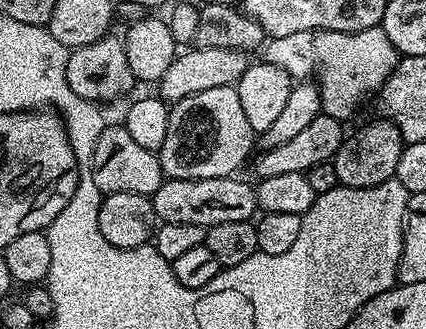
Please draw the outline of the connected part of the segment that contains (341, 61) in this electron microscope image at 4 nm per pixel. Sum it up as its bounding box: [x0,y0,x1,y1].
[263,26,398,121]

